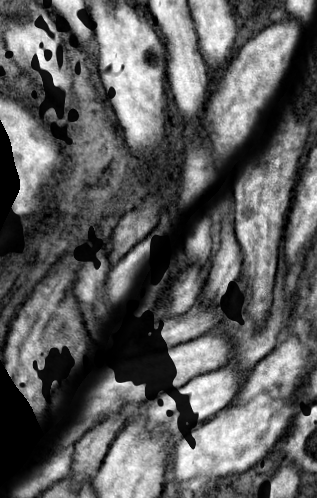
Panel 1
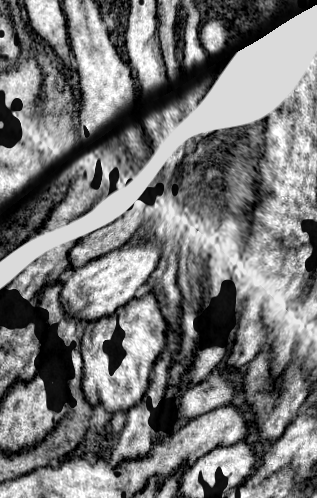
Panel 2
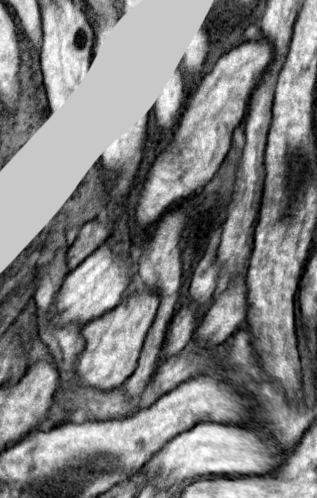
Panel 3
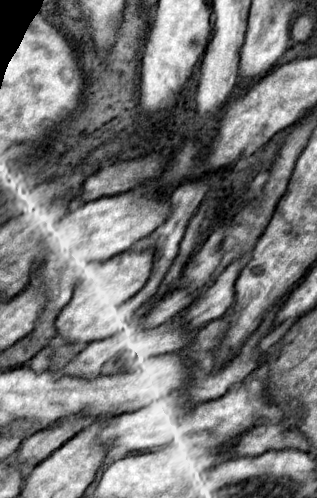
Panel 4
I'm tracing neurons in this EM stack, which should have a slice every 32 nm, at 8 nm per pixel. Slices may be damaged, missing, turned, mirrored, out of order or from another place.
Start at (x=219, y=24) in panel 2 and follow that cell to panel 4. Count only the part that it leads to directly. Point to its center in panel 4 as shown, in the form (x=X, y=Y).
(x=303, y=27)

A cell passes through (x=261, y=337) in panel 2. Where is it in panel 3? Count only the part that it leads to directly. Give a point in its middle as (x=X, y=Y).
(x=228, y=311)

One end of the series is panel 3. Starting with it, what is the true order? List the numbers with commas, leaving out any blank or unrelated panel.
3, 1, 4, 2

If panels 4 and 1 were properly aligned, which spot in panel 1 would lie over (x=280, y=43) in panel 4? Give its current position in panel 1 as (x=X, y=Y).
(x=232, y=26)

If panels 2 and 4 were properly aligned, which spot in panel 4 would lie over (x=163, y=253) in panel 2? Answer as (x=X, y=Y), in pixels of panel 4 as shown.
(x=175, y=215)

